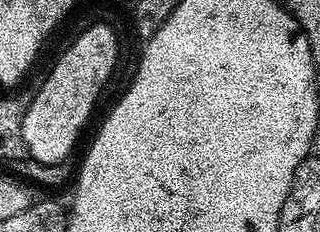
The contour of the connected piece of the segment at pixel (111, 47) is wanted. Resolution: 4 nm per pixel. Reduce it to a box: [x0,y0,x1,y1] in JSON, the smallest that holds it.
[24,25,118,163]

